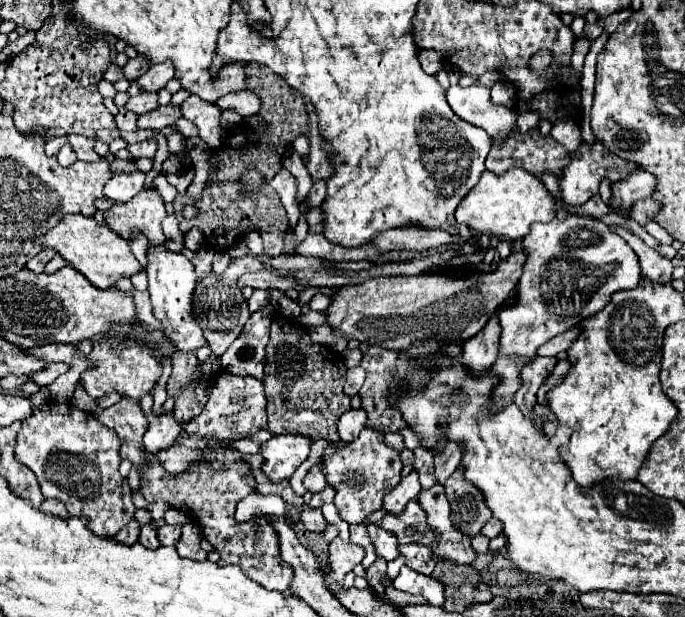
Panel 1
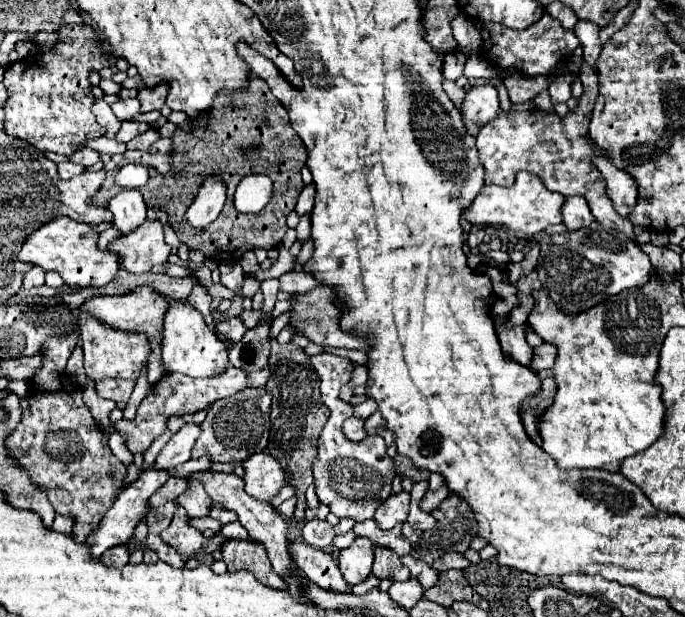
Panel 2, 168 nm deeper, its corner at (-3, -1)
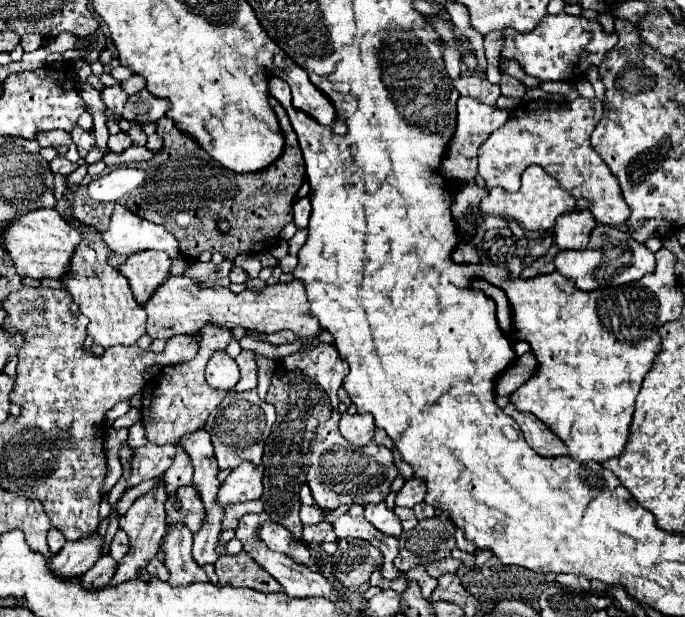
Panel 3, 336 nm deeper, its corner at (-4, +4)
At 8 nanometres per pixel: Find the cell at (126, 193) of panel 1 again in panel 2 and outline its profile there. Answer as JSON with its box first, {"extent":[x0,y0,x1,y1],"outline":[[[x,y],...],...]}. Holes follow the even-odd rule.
{"extent":[108,189,146,233],"outline":[[[124,189],[108,201],[108,209],[114,213],[114,225],[118,231],[130,233],[146,219],[146,203],[138,189]]]}

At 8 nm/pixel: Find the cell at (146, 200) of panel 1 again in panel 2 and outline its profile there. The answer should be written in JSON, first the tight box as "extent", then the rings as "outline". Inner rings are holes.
{"extent":[108,219,172,273],"outline":[[[146,219],[138,229],[134,229],[134,233],[126,233],[126,237],[116,237],[108,245],[108,249],[114,251],[120,257],[122,267],[126,271],[130,271],[130,273],[146,273],[154,265],[164,263],[168,259],[172,247],[166,245],[166,241],[164,241],[164,229],[162,229],[160,219]]]}

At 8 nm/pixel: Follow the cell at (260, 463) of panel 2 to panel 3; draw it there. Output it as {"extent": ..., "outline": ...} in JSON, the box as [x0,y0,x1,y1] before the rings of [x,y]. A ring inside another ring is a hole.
{"extent":[217,460,263,506],"outline":[[[245,460],[219,486],[217,504],[227,506],[227,504],[237,504],[237,502],[257,500],[263,494],[261,480],[263,480],[263,468],[255,468],[249,460]]]}

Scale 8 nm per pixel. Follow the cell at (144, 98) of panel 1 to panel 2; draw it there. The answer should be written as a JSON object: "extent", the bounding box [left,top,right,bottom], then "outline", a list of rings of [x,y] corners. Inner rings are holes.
{"extent":[112,99,140,121],"outline":[[[120,99],[112,105],[112,111],[114,115],[120,119],[120,121],[126,121],[126,119],[132,119],[136,117],[140,111],[136,109],[136,99]]]}

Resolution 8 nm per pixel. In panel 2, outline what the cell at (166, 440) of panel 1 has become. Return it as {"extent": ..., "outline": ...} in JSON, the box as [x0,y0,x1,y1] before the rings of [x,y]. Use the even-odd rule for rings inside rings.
{"extent":[86,465,170,557],"outline":[[[150,465],[148,469],[144,469],[140,473],[140,477],[130,483],[116,499],[116,503],[112,505],[112,509],[104,515],[104,519],[100,521],[100,527],[86,539],[86,543],[92,547],[92,555],[94,557],[100,557],[108,547],[114,547],[114,545],[120,545],[120,543],[126,543],[130,537],[132,537],[132,531],[134,527],[140,523],[140,519],[144,517],[146,513],[146,503],[148,503],[148,497],[166,483],[166,479],[170,477],[168,471],[164,469],[154,469],[154,465]]]}

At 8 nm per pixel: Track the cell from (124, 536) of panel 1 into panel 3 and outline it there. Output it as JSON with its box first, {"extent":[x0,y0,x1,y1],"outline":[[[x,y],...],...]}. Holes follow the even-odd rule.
{"extent":[83,556,117,588],"outline":[[[101,556],[95,568],[91,568],[91,572],[85,572],[83,584],[87,584],[87,588],[105,588],[113,578],[115,568],[117,568],[117,562],[111,556]]]}

